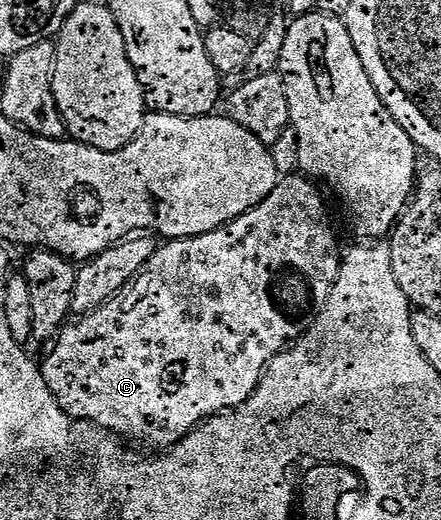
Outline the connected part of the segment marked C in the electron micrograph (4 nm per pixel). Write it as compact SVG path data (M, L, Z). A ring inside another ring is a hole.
M301 177L290 178L287 182L285 179L260 206L218 230L191 238L176 238L159 245L158 251L150 258L150 267L143 270L133 283L134 299L130 306L125 306L123 299L116 297L99 310L74 320L78 322L71 321L61 327L56 338L58 343L47 356L46 362L41 363L41 367L44 380L56 384L58 403L71 418L93 422L102 430L111 431L126 440L135 438L146 446L154 446L159 442L162 448L174 448L207 420L215 418L217 414L239 409L249 398L254 397L271 363L287 349L288 344L305 335L302 333L310 326L310 310L321 311L327 305L343 264L344 255L338 251L338 238L330 227L326 202L321 192L314 187L317 185L309 177Z

